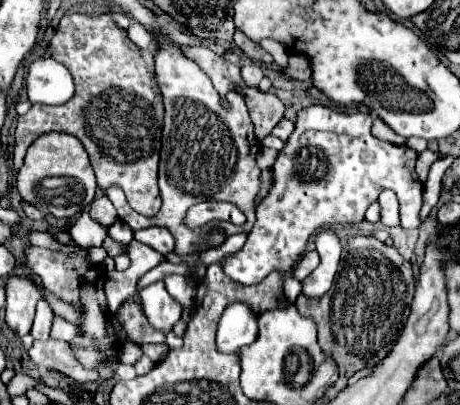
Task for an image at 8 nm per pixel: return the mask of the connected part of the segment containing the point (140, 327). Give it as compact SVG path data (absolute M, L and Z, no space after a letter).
M125 302L123 306L119 306L115 318L117 318L117 322L121 324L121 328L125 332L127 342L133 342L137 346L151 344L151 342L165 342L165 334L155 330L147 322L143 310L135 302Z

